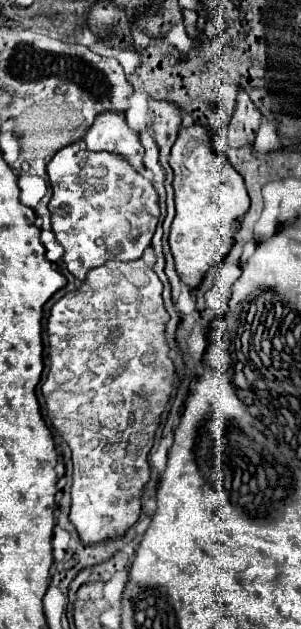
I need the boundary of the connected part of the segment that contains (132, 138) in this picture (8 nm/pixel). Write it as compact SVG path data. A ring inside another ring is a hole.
M99 114L85 134L87 150L109 152L125 158L137 172L143 170L143 146L139 136L127 126L123 114Z

